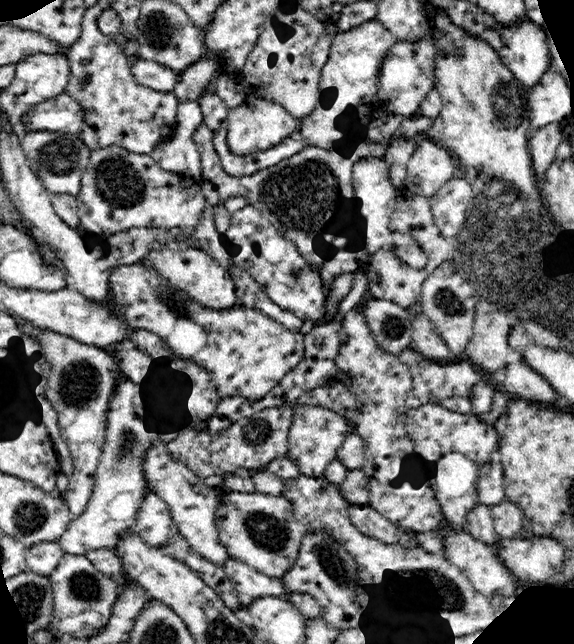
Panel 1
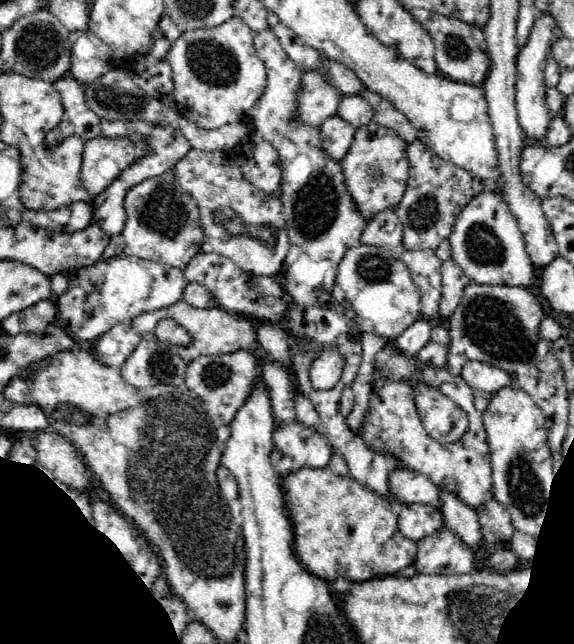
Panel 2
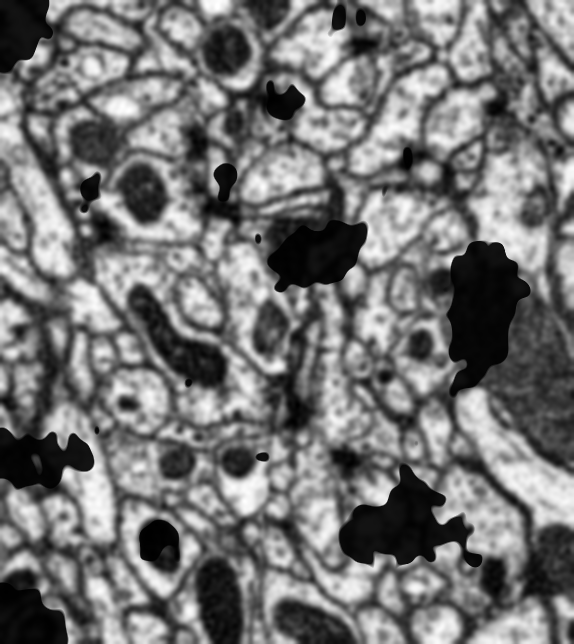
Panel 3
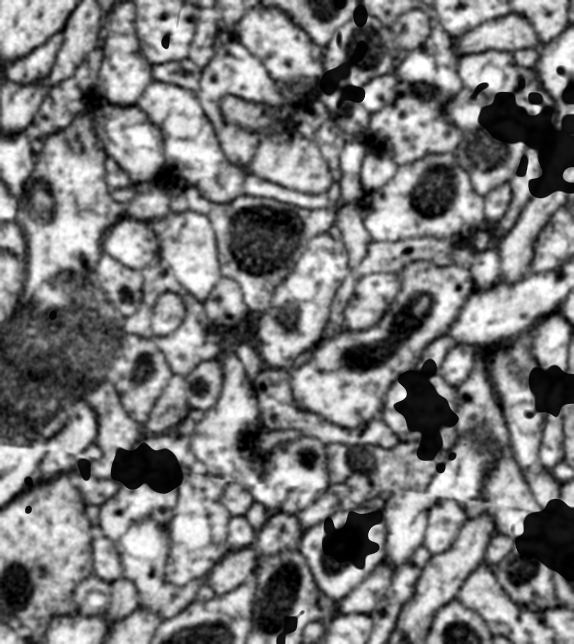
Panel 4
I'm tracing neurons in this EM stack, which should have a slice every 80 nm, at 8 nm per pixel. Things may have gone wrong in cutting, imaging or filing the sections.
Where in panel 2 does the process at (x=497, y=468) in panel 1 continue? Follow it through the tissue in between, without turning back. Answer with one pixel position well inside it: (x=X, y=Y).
(x=406, y=486)

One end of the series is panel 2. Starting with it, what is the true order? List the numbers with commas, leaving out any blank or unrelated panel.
2, 3, 4, 1

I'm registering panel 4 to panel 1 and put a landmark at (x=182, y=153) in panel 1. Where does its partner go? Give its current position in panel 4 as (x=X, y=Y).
(x=367, y=172)

